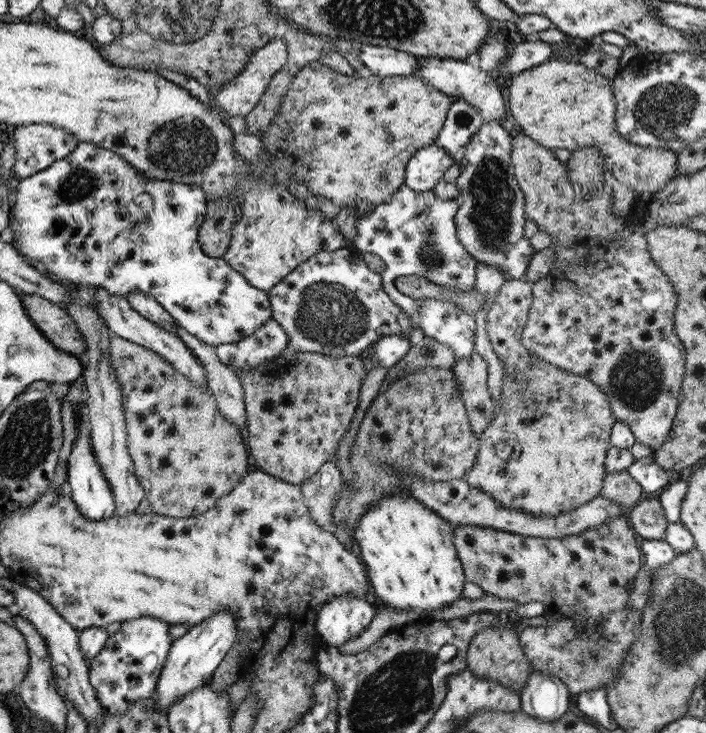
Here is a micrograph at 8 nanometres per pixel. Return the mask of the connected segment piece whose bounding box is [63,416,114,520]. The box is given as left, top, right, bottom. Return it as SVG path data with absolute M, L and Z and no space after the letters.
M77 416L75 422L72 423L74 438L69 443L69 449L64 450L66 454L65 465L67 465L67 480L65 480L66 492L71 496L70 500L73 502L77 511L85 516L87 520L105 520L112 516L114 510L113 494L111 489L93 452L90 447L89 429L87 424L82 419L82 416Z

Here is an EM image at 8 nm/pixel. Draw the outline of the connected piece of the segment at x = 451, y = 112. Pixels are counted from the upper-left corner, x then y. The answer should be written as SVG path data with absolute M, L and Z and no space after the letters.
M459 97L453 98L447 109L443 126L434 142L453 157L482 123L479 111L473 105L469 105L467 101Z

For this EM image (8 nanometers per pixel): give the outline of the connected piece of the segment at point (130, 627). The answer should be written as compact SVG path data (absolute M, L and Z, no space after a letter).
M153 616L125 620L117 632L107 637L105 645L90 659L88 668L89 684L106 713L123 716L129 704L150 698L172 641L169 624Z

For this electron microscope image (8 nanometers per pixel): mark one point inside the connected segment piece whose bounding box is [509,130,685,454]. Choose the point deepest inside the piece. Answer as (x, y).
(603, 310)

